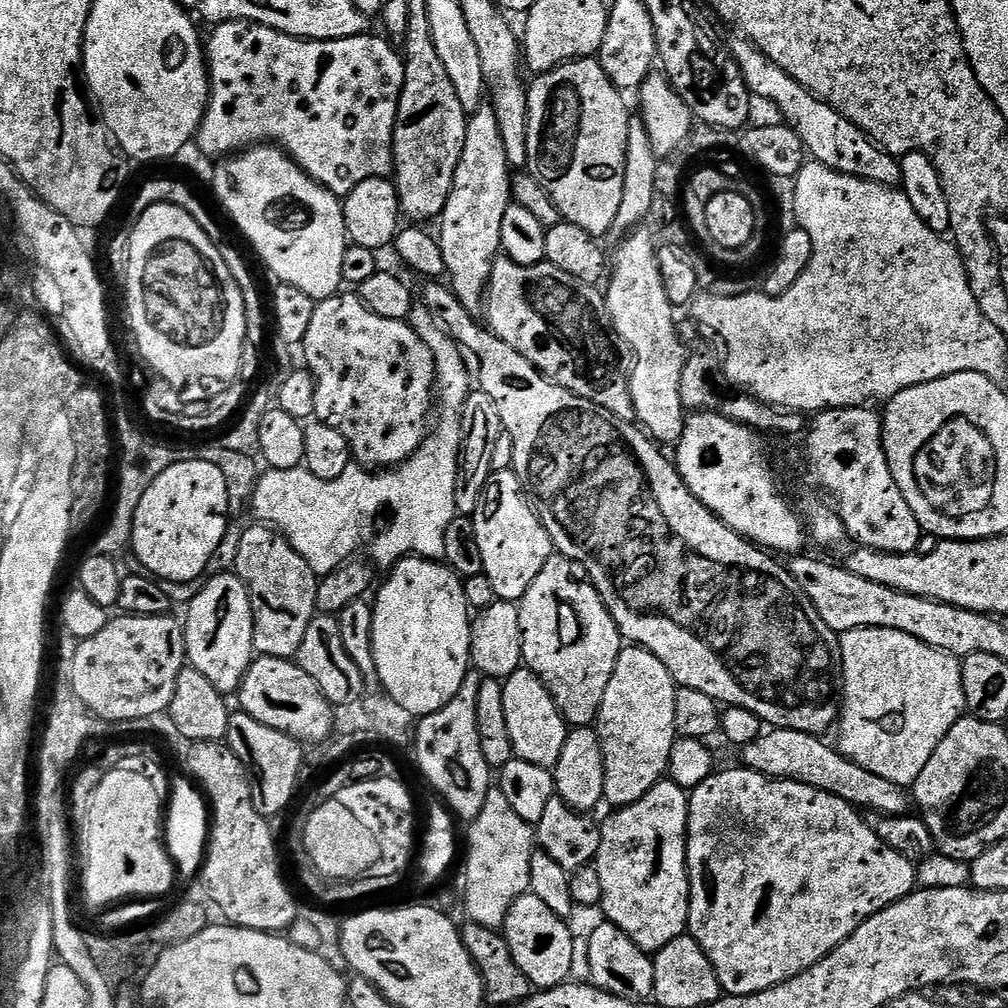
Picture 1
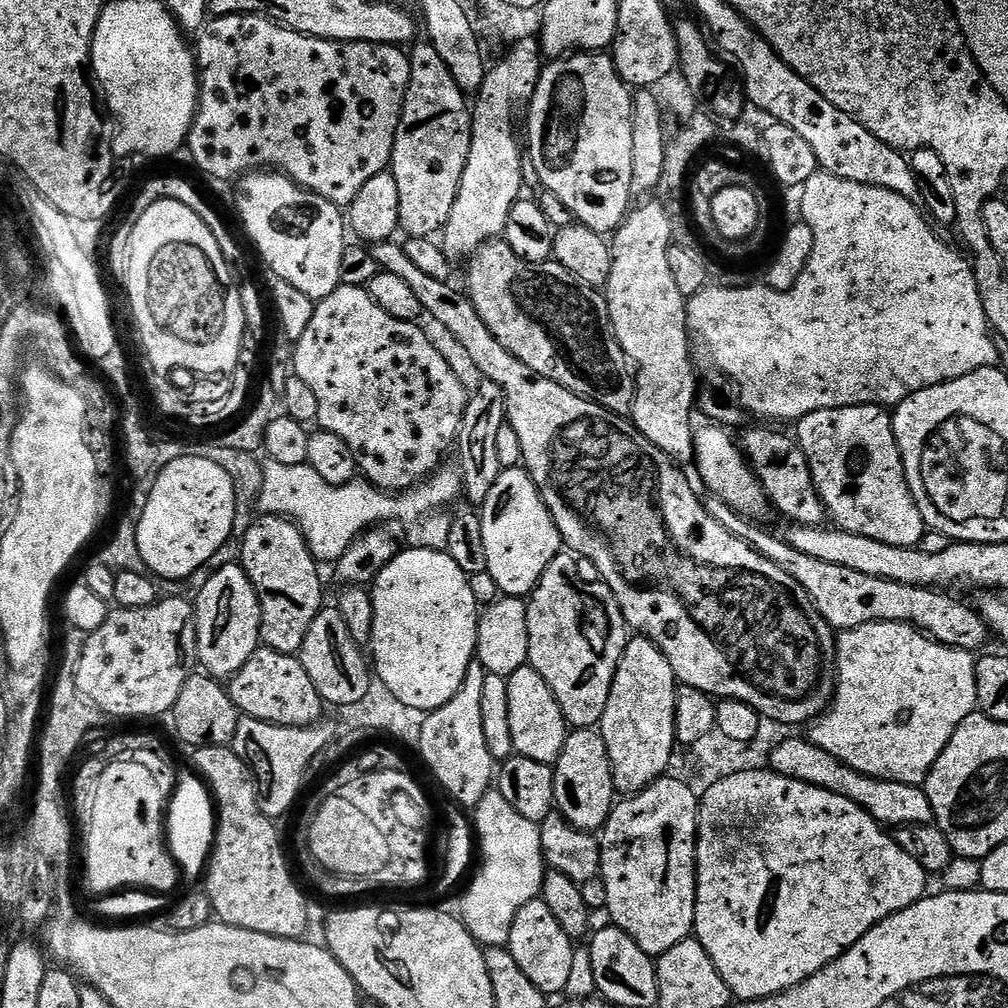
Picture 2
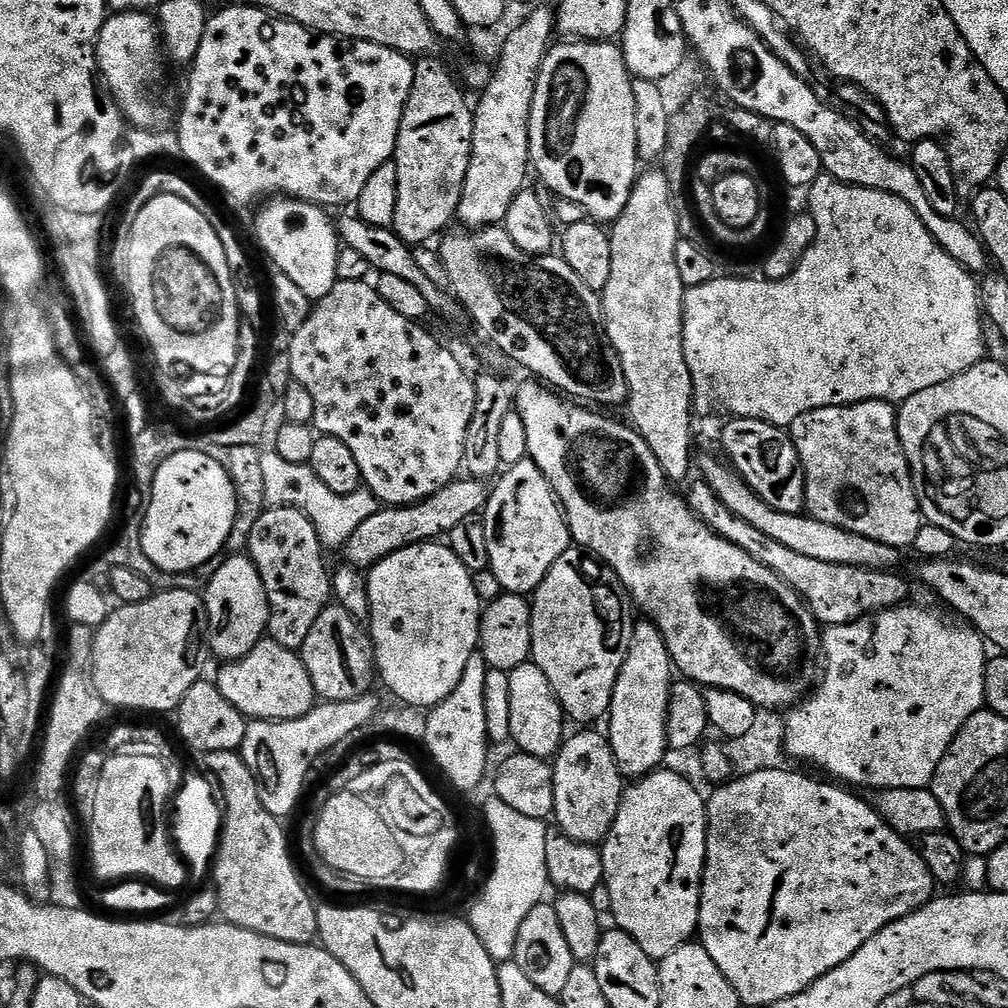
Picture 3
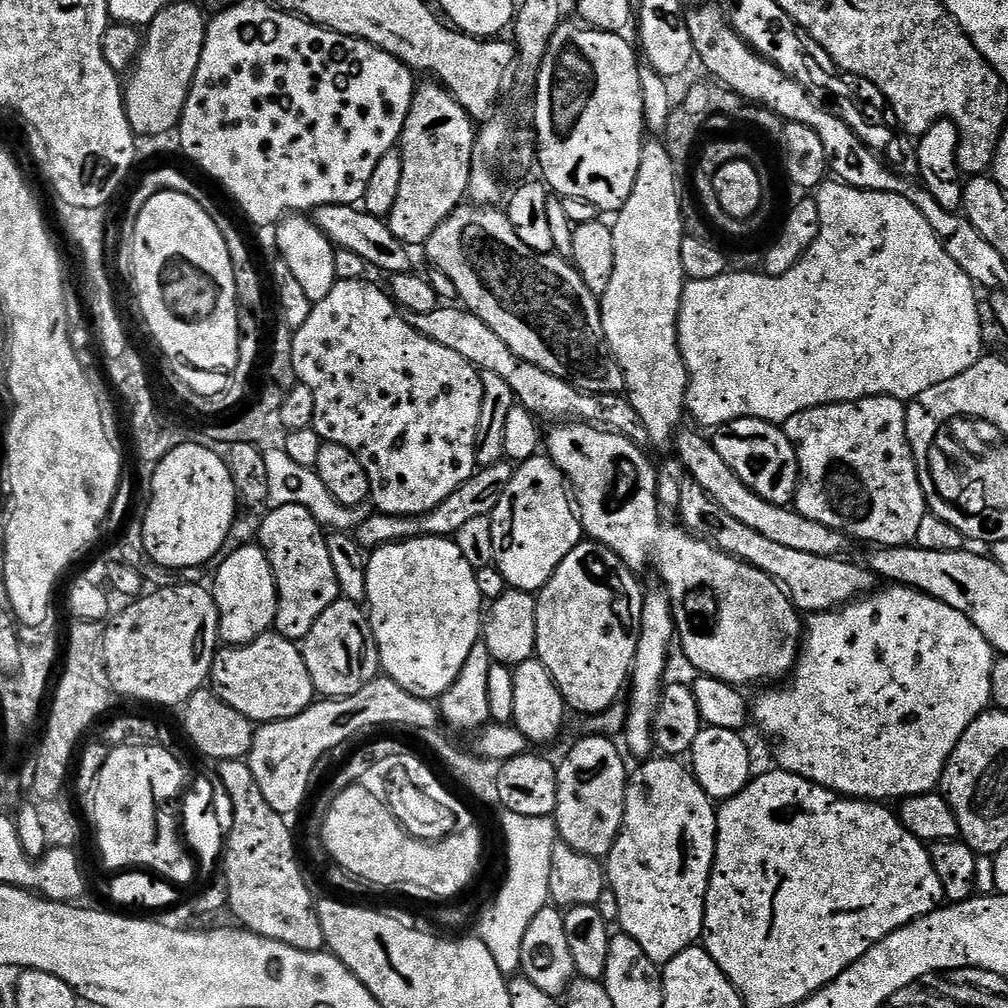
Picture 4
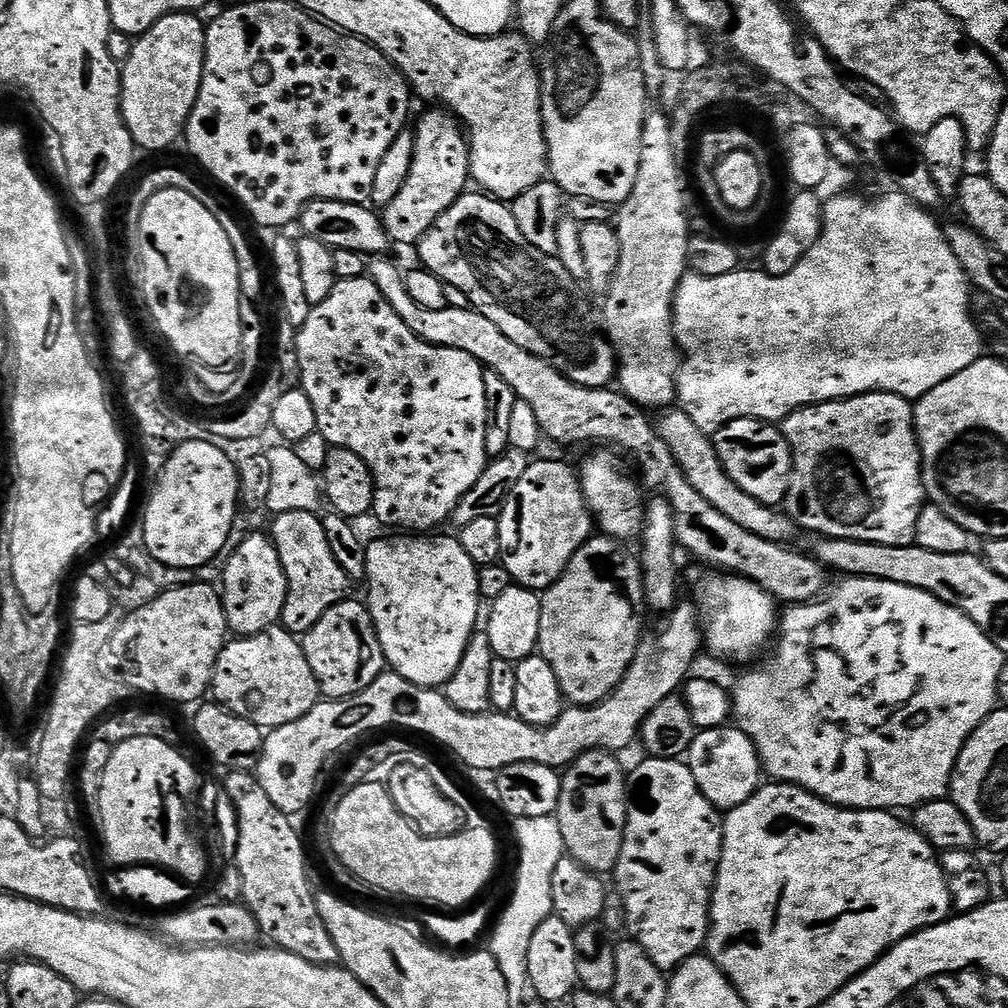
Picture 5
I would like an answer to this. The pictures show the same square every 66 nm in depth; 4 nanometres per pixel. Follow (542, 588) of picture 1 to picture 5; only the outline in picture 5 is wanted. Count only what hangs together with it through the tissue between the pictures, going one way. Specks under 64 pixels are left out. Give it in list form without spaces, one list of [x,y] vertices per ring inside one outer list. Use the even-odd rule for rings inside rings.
[[[603,534],[593,535],[584,545],[574,554],[574,558],[570,558],[570,562],[566,566],[566,570],[560,577],[544,589],[540,597],[540,605],[542,606],[542,626],[540,627],[540,646],[538,654],[542,658],[546,658],[546,662],[550,662],[550,670],[554,670],[554,675],[558,678],[558,686],[562,690],[565,701],[572,706],[587,706],[590,704],[598,704],[601,700],[605,700],[618,685],[620,679],[627,674],[632,659],[636,657],[636,650],[642,643],[642,635],[640,631],[644,628],[644,614],[646,615],[646,605],[643,594],[643,574],[640,570],[639,559],[635,555],[632,556],[623,548],[619,539]]]

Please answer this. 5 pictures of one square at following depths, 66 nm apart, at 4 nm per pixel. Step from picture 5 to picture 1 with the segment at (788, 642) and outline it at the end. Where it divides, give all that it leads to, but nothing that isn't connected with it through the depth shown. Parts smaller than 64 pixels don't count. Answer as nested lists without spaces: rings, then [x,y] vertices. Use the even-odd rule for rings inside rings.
[[[859,628],[840,636],[840,653],[844,659],[844,703],[840,710],[838,751],[846,759],[861,764],[870,774],[886,778],[900,788],[911,789],[926,762],[938,750],[938,742],[965,715],[968,703],[962,684],[961,661],[949,652],[926,646],[902,630]]]

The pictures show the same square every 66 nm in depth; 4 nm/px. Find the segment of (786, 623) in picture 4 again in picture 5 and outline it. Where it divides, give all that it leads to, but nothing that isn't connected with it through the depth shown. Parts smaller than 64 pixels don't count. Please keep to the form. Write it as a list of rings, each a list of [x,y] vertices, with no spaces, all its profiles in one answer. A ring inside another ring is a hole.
[[[592,450],[589,452],[592,453],[590,453],[581,464],[578,464],[580,491],[584,494],[584,501],[587,502],[588,510],[592,513],[599,531],[603,533],[603,535],[613,538],[625,538],[624,536],[639,537],[644,527],[646,500],[644,496],[643,498],[640,497],[641,485],[638,483],[637,477],[635,475],[633,475],[634,477],[627,476],[627,474],[624,473],[628,468],[629,461],[616,450]],[[704,570],[692,584],[690,600],[702,625],[703,647],[707,651],[709,648],[716,656],[724,655],[736,664],[751,665],[765,655],[766,649],[777,635],[776,597],[745,576],[725,574],[720,570]]]

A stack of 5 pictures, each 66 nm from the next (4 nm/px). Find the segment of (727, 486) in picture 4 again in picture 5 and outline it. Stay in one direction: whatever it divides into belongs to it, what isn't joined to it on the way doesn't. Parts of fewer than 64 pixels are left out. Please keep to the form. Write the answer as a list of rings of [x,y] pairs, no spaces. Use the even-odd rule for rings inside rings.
[[[664,410],[659,413],[659,416],[655,421],[656,433],[662,438],[662,442],[666,442],[666,446],[670,446],[670,454],[682,470],[686,482],[690,482],[690,486],[694,486],[694,490],[698,490],[698,494],[702,494],[702,498],[706,498],[706,502],[714,506],[714,510],[726,514],[730,522],[738,522],[738,526],[750,530],[750,534],[758,534],[758,538],[775,544],[792,542],[792,539],[798,535],[798,529],[796,523],[788,517],[787,511],[777,510],[775,507],[758,502],[758,498],[746,494],[742,486],[732,481],[730,474],[726,474],[718,458],[713,437],[709,433],[698,430],[690,414],[679,410]]]

